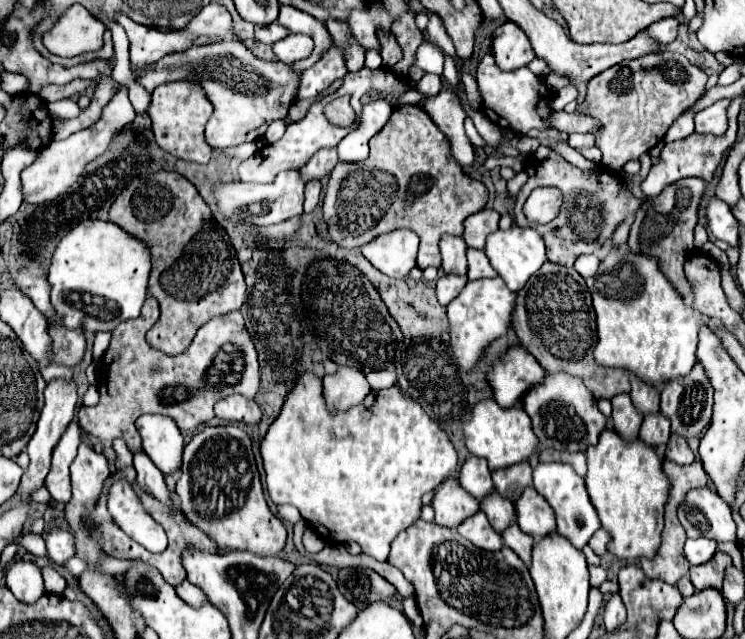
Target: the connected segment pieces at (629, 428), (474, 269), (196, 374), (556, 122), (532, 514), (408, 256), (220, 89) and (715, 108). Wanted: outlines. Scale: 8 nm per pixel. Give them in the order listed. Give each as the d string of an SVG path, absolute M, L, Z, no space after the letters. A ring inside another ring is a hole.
M619 394L611 400L613 404L613 426L615 430L625 438L625 440L633 440L639 434L641 422L643 422L643 414L631 404L631 396L629 394Z
M469 248L467 250L467 260L469 260L469 274L467 278L469 280L479 280L479 278L495 278L497 272L495 268L491 268L487 256L483 250L475 250L475 248Z
M147 296L141 316L135 320L127 320L125 324L119 324L111 332L111 344L107 348L107 356L103 354L101 358L101 374L99 374L99 404L85 408L81 406L77 412L77 422L85 434L97 436L101 442L111 442L115 438L123 438L129 446L131 452L141 448L141 438L135 428L135 420L141 414L155 412L155 414L167 414L175 420L175 424L181 430L195 430L199 424L205 424L213 418L213 404L225 396L231 394L243 394L247 398L255 398L259 390L259 362L257 362L257 352L255 344L251 340L251 334L245 328L245 320L241 312L229 312L227 316L219 316L209 320L205 326L197 330L197 336L189 344L189 348L177 356L167 356L161 354L159 350L151 348L145 340L147 330L157 322L159 318L159 304L153 296Z
M555 112L553 118L551 118L551 124L553 124L555 130L567 132L567 134L571 134L571 132L583 132L585 134L585 132L595 132L599 128L597 120L593 120L589 116L583 116L579 112L573 112L573 114Z
M533 486L525 488L521 498L515 502L515 514L519 528L535 540L553 532L555 528L555 514L551 512L551 506L533 490Z
M393 230L389 234L383 234L383 236L371 240L369 244L365 244L361 248L361 252L383 274L387 274L391 278L405 278L411 272L411 268L417 266L417 262L415 262L417 246L419 246L419 238L417 238L415 232L411 232L411 230Z
M229 38L209 46L191 46L187 52L171 54L149 66L139 82L153 92L155 86L173 80L195 80L207 92L213 104L213 114L207 122L207 142L213 148L239 146L243 142L259 140L265 134L265 126L271 120L287 116L291 102L297 98L299 74L295 74L287 64L275 60L261 60L253 56L243 42Z
M717 100L715 104L707 106L705 110L695 114L695 132L699 134L715 134L721 136L727 130L727 106L729 100Z

